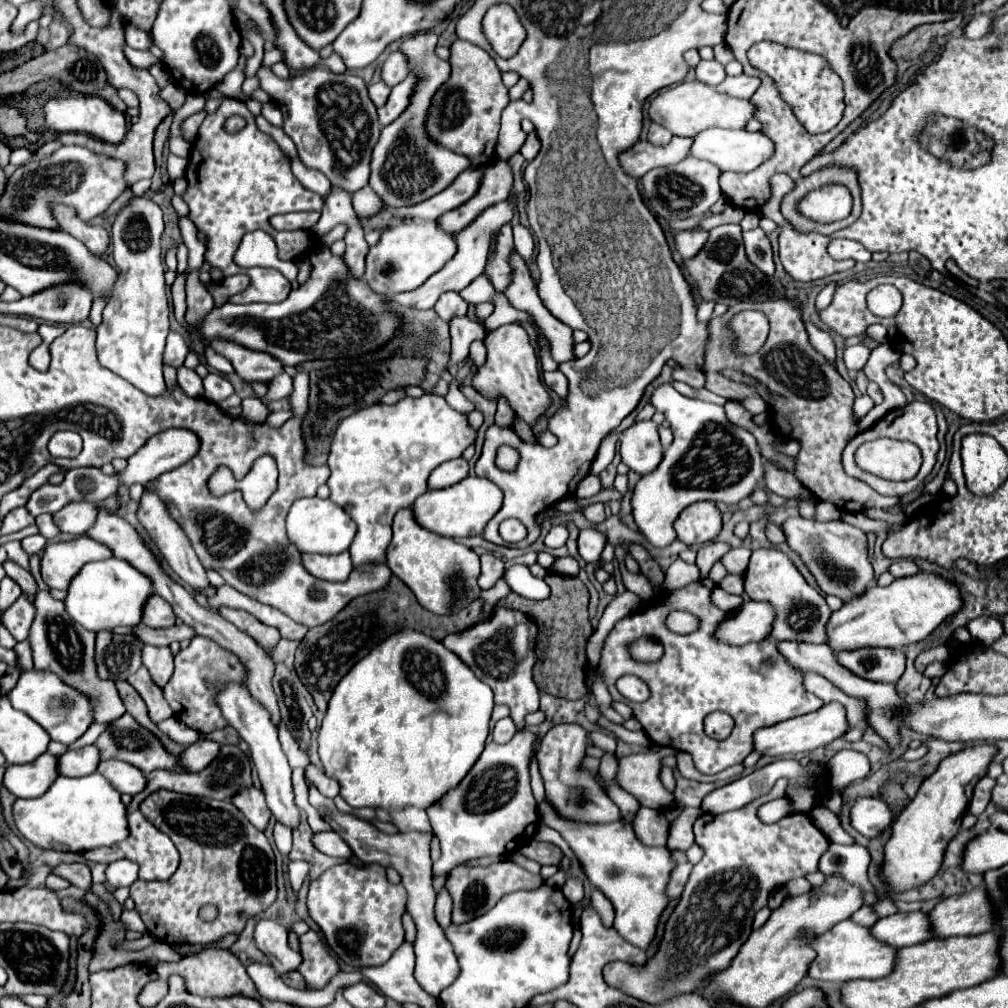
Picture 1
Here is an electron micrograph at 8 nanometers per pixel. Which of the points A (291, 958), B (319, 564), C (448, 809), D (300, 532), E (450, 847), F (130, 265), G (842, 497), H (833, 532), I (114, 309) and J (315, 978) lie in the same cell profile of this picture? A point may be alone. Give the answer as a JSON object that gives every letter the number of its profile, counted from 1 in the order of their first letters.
{"A":1,"B":2,"C":3,"D":4,"E":3,"F":5,"G":6,"H":7,"I":5,"J":8}

